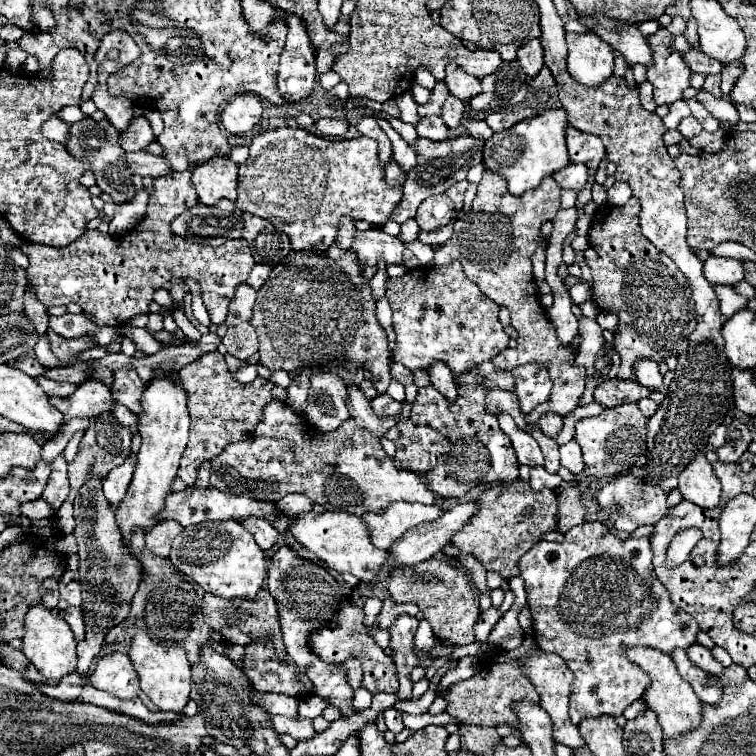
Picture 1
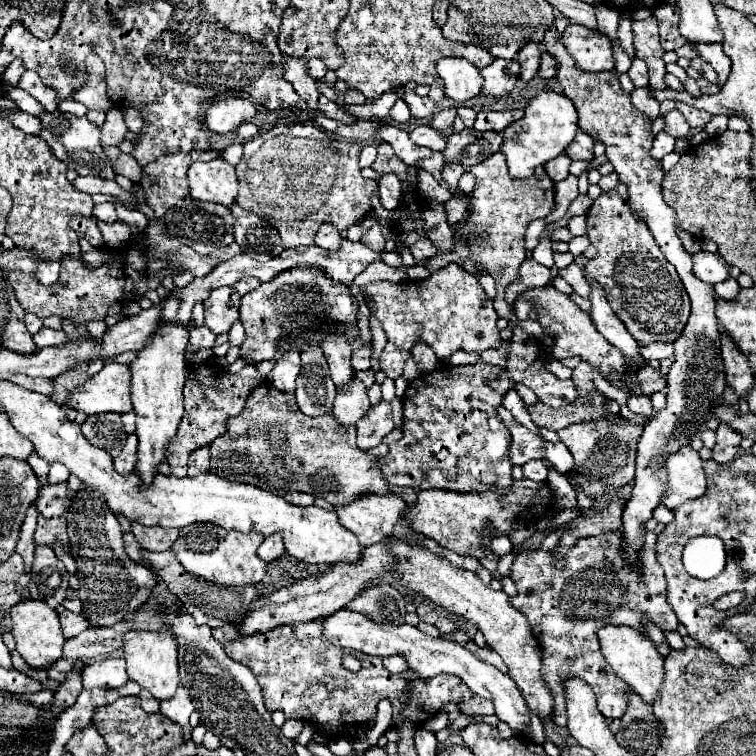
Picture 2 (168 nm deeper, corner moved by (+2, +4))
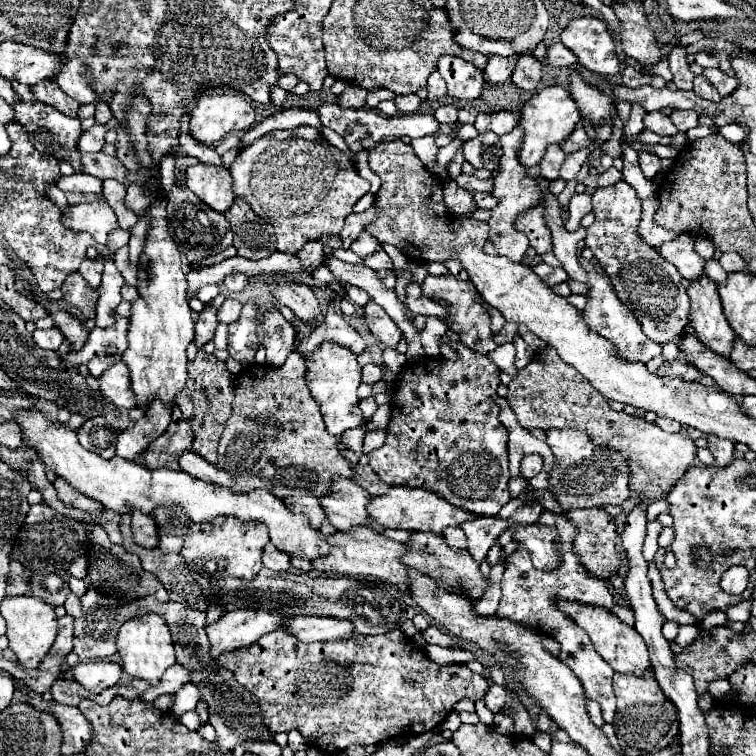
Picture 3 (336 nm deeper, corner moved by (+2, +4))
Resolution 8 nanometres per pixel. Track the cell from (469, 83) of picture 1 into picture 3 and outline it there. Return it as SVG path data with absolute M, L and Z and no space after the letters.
M445 55L439 59L437 71L447 83L447 93L457 99L477 99L483 87L483 73L471 63Z

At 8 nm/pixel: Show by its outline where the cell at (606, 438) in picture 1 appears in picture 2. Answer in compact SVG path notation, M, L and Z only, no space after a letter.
M617 415L619 419L595 419L595 421L583 421L583 423L575 423L569 425L561 431L557 431L557 435L561 437L561 441L569 447L569 451L575 457L575 465L569 471L571 473L571 485L579 485L585 495L589 495L591 499L609 493L609 487L623 487L625 483L629 483L635 475L635 455L637 455L637 439L641 437L643 425L633 423L629 419L623 419L621 415Z

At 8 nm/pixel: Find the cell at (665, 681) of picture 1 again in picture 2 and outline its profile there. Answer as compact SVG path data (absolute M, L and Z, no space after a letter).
M603 627L599 633L599 641L601 641L601 651L603 657L607 659L607 663L613 667L613 671L625 679L631 689L641 695L641 699L649 705L653 705L659 699L663 681L665 681L665 669L663 669L663 657L657 651L657 647L653 645L653 641L645 635L641 635L639 631L633 631L631 627Z

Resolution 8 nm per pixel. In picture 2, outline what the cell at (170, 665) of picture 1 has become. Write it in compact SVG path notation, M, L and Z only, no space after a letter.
M127 631L123 635L123 651L127 661L127 673L131 681L147 689L155 699L171 699L179 687L179 659L177 659L177 641L175 635L165 631Z

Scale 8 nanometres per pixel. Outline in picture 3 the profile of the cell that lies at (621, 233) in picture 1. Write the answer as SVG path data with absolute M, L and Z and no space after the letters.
M619 181L617 185L597 189L593 199L603 199L603 205L599 209L599 205L593 203L595 223L587 227L585 245L593 251L603 271L611 277L617 297L639 317L643 333L657 343L673 341L673 335L681 335L689 321L691 303L685 291L685 281L677 275L677 269L671 263L665 263L653 247L637 237L641 203L633 187Z

